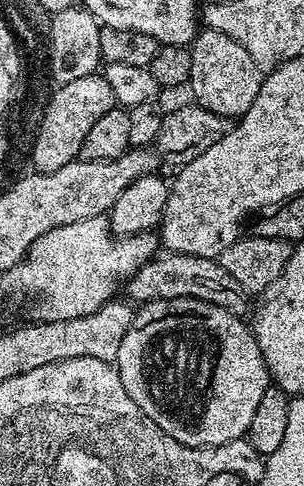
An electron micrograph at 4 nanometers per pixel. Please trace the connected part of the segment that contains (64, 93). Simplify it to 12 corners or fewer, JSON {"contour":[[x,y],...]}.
{"contour":[[99,72],[58,85],[36,143],[43,173],[77,160],[117,103]]}

